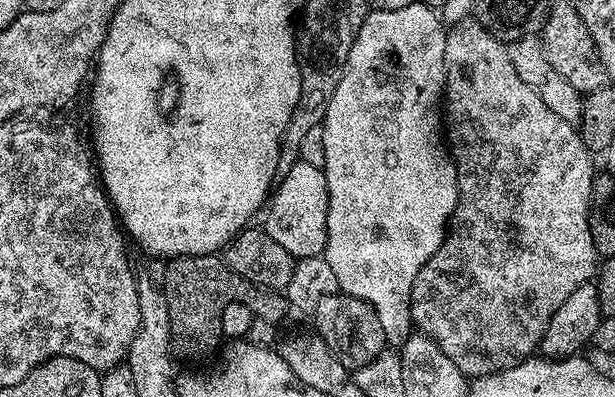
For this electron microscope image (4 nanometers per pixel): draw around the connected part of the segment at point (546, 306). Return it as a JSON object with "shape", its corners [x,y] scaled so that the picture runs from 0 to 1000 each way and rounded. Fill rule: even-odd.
{"shape":[[[771,45],[748,50],[727,71],[724,186],[727,189],[724,353],[743,428],[746,496],[711,640],[704,640],[704,650],[698,650],[691,670],[685,670],[672,710],[668,814],[686,844],[704,851],[704,861],[711,861],[724,902],[730,902],[730,912],[737,912],[743,932],[750,932],[761,952],[771,952],[820,937],[823,927],[841,922],[849,907],[859,904],[875,879],[880,851],[893,821],[893,801],[906,791],[906,771],[912,771],[912,761],[919,761],[919,751],[925,751],[925,741],[932,741],[938,720],[963,713],[971,685],[971,637],[958,549],[961,547],[961,466],[969,448],[971,426],[961,416],[964,383],[941,345],[940,320],[919,307],[919,297],[906,297],[906,287],[899,287],[899,277],[893,277],[893,267],[886,267],[886,257],[880,257],[880,247],[867,237],[860,214],[847,207],[841,176],[834,176],[834,156],[828,156],[824,111],[789,78],[777,50]]]}

